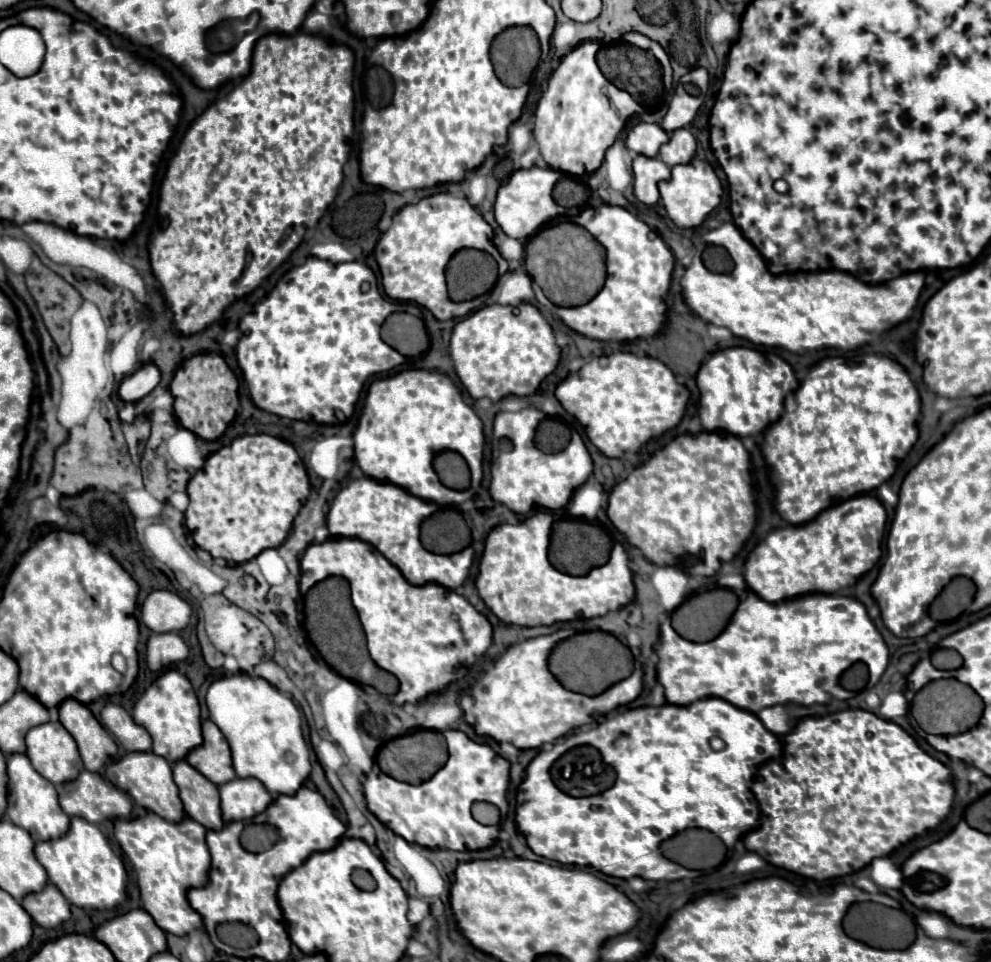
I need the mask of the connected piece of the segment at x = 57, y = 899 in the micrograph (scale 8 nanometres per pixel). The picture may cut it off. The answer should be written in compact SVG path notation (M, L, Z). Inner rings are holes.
M46 883L46 887L42 891L26 895L22 899L22 907L28 911L28 915L32 915L34 923L38 923L40 927L46 927L46 929L52 929L52 927L64 923L66 919L70 919L68 901L50 883Z

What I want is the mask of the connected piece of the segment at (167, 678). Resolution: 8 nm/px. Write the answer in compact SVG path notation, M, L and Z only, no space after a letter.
M166 671L160 675L134 703L132 719L142 725L152 737L152 753L162 755L168 763L184 759L190 749L202 743L200 731L200 705L190 681L179 671Z

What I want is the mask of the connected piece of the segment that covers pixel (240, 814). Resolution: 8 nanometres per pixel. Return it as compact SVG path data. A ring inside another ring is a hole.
M232 779L220 789L220 809L224 823L230 821L248 821L262 813L272 797L264 789L264 785L258 779Z

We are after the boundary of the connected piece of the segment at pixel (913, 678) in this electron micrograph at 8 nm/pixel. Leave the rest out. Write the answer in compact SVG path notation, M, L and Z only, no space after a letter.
M924 657L924 659L920 659L920 661L916 663L916 667L914 667L912 673L908 675L908 679L910 679L910 683L914 685L914 689L918 691L920 687L924 687L924 683L930 683L932 679L940 679L940 675L942 675L942 679L944 679L944 675L948 675L948 671L938 671L938 669L934 669L932 663L930 663L930 659Z

